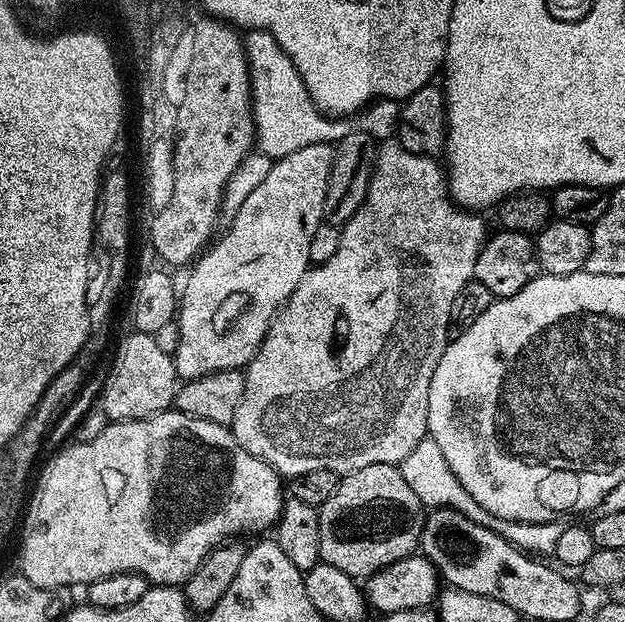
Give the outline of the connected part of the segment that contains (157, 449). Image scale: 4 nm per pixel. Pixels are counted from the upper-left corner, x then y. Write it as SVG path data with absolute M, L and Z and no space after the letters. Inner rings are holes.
M169 409L167 411L160 411L156 415L151 415L149 419L122 419L119 421L109 422L106 429L102 429L102 433L98 433L98 437L94 437L94 441L86 441L85 443L78 443L75 441L69 442L69 447L64 447L48 464L44 467L44 472L40 475L40 480L35 480L34 490L31 492L30 498L26 503L26 514L22 519L22 535L24 531L24 548L20 551L20 567L18 567L19 574L26 576L30 581L34 581L34 585L39 587L50 587L53 589L68 589L71 583L81 583L81 585L87 585L98 581L102 577L110 577L114 573L138 573L148 579L149 584L159 585L162 587L180 587L185 584L190 576L195 572L200 565L202 565L203 559L214 550L215 547L220 544L229 542L233 537L242 537L238 535L244 535L247 531L264 531L267 529L275 528L276 522L280 519L280 514L284 508L284 501L286 498L286 487L282 484L282 476L276 472L273 467L266 461L262 461L258 457L254 457L250 453L246 453L246 449L242 449L242 445L238 445L238 441L232 436L231 430L223 423L215 423L214 421L206 421L205 419L199 419L198 417L190 417L186 413L175 409Z

